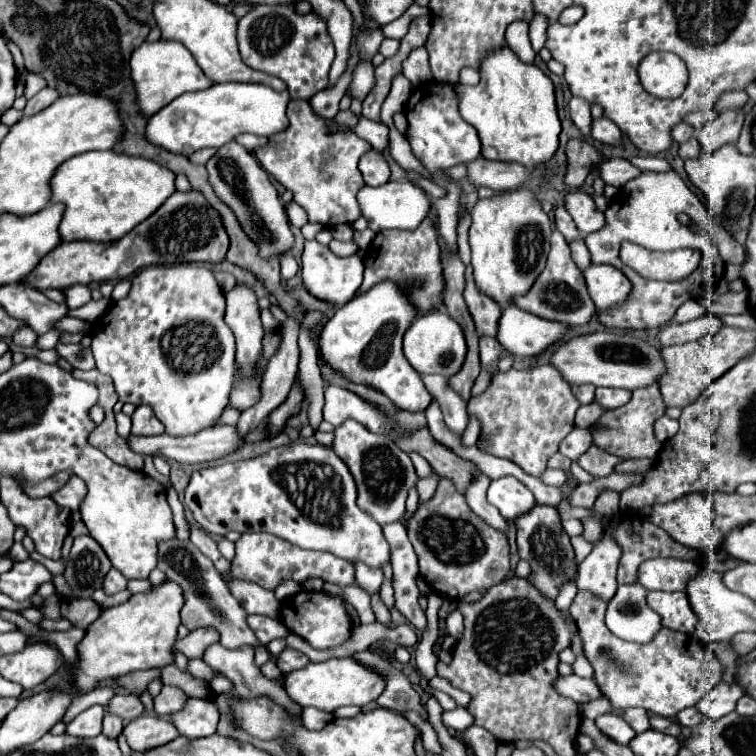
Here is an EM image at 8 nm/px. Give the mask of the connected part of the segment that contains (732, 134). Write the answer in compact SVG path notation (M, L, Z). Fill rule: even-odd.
M723 111L719 119L705 123L705 127L699 131L697 139L701 143L701 151L709 155L721 149L723 145L737 143L741 127L743 127L743 111Z

